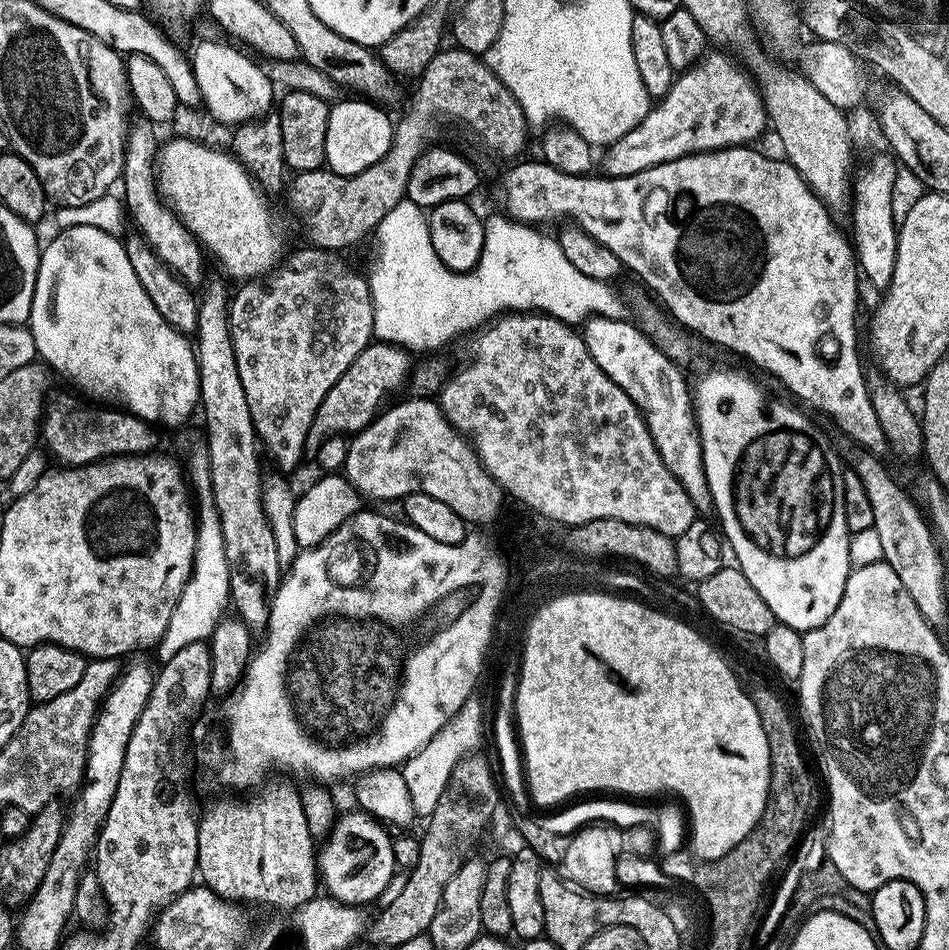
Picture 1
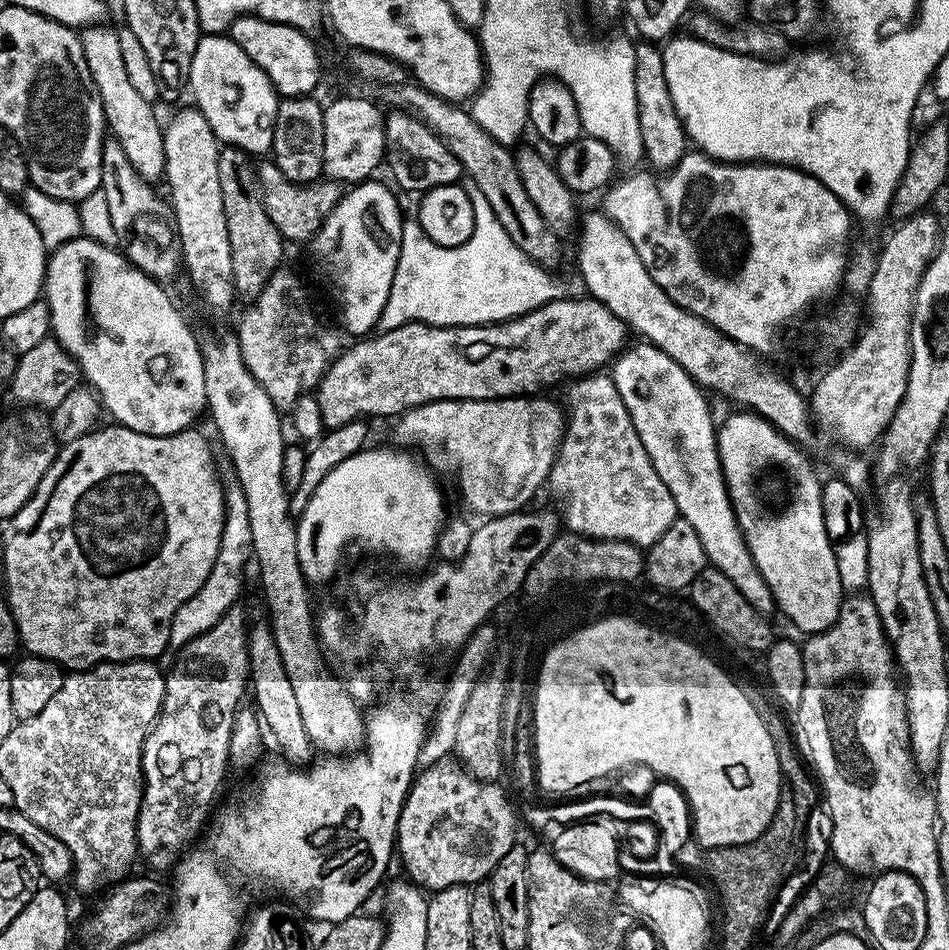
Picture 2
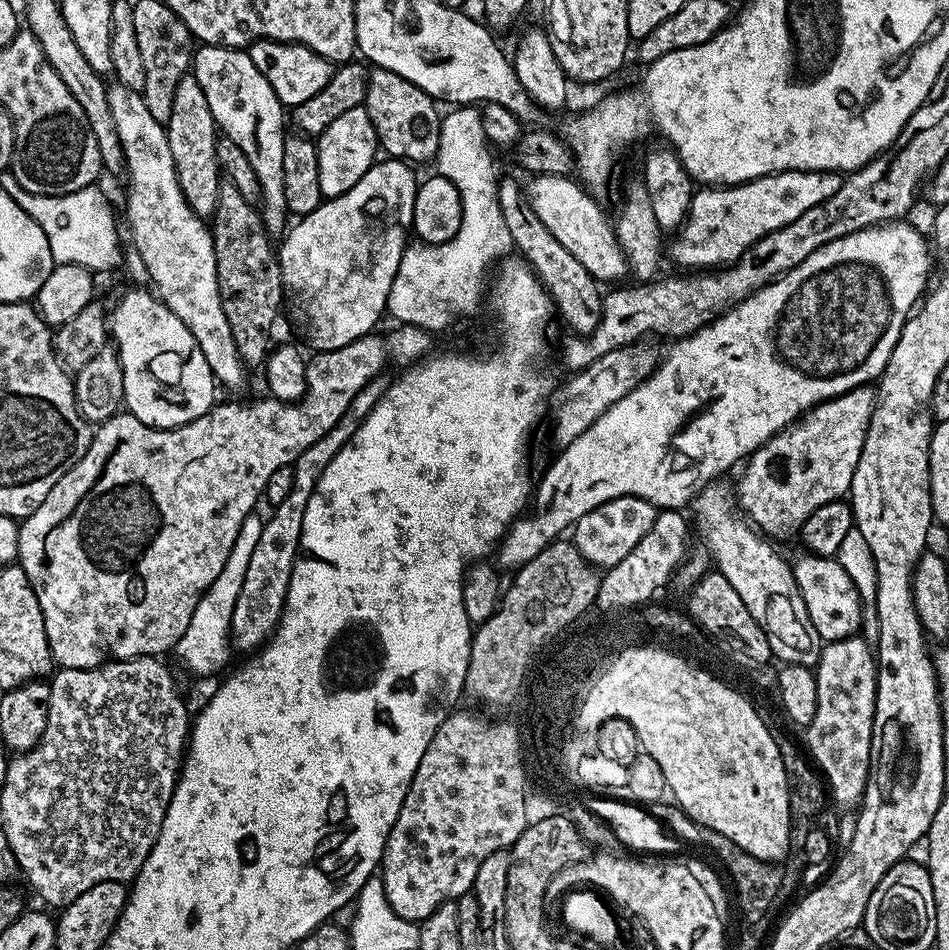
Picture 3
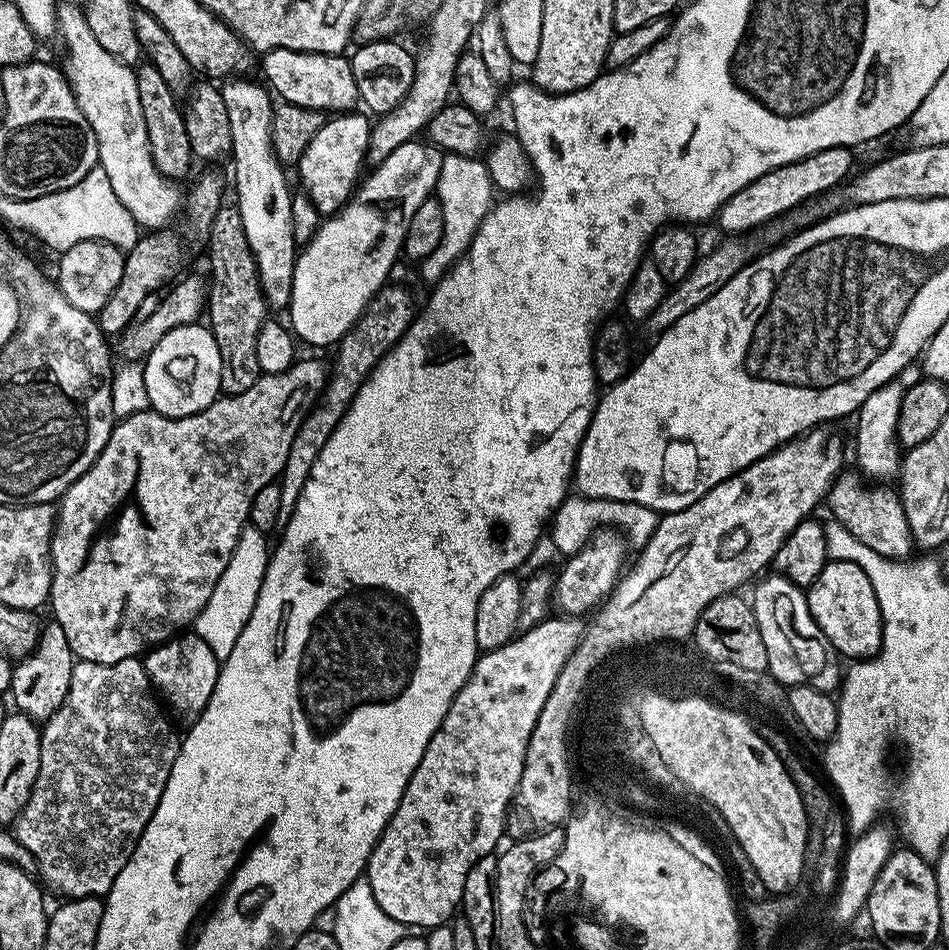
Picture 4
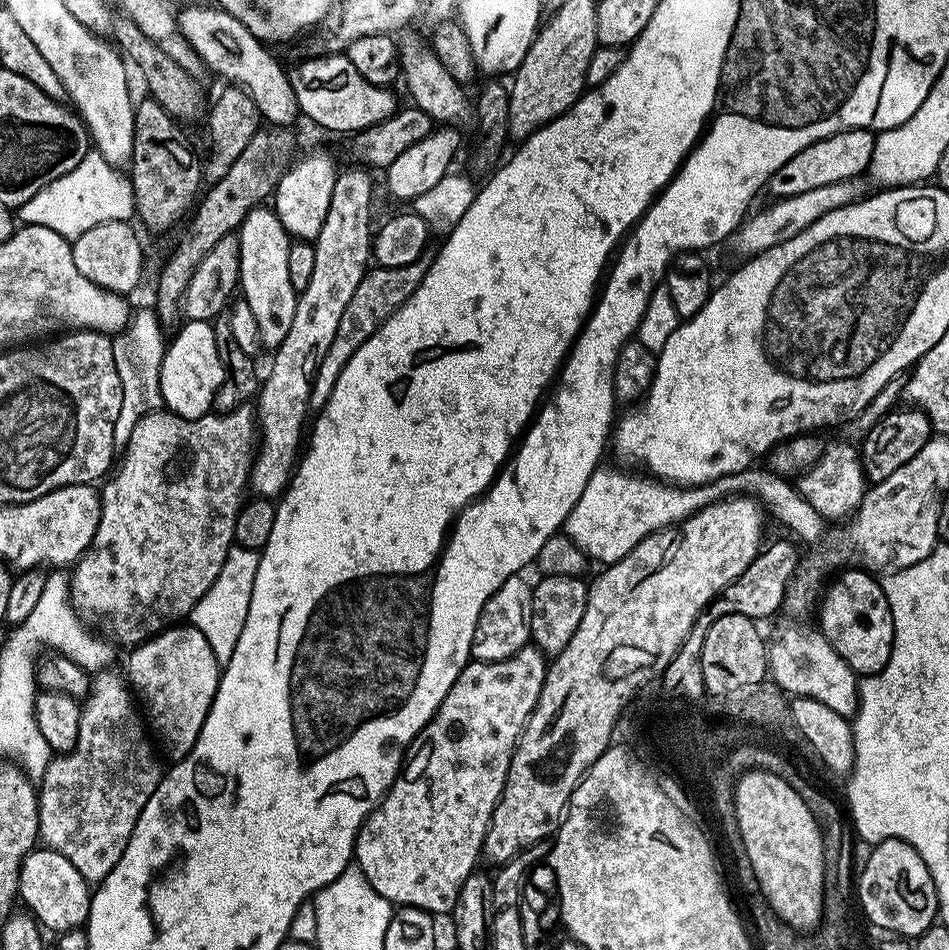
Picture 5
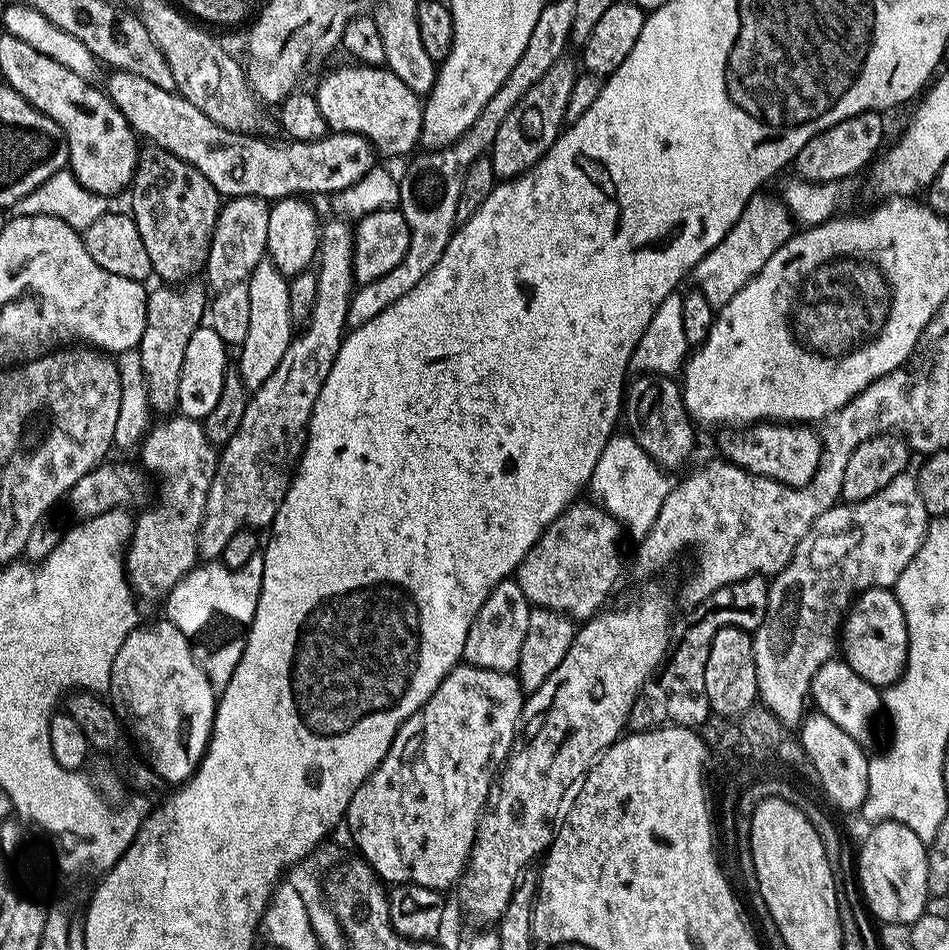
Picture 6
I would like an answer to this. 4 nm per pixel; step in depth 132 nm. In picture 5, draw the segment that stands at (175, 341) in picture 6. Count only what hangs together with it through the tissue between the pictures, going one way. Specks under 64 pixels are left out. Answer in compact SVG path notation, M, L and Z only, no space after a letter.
M275 126L261 127L260 131L254 134L254 138L250 138L250 146L246 146L246 150L238 154L238 162L234 162L234 166L226 170L226 178L211 185L203 193L190 214L184 237L177 242L176 249L169 254L168 261L165 262L164 269L156 280L154 309L161 325L168 326L176 319L181 319L181 304L187 286L190 285L191 275L198 269L198 264L206 254L209 254L222 238L233 235L250 210L261 207L267 201L264 199L267 196L269 199L275 193L276 183L284 177L293 159L290 133L291 131L281 130Z

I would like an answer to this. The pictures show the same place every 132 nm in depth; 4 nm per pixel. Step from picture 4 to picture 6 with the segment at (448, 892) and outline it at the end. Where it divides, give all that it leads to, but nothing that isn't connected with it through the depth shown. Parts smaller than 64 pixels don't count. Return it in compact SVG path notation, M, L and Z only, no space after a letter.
M461 662L450 670L428 701L400 723L400 729L390 742L390 750L386 750L380 765L356 791L346 813L346 825L360 851L357 853L385 885L418 884L439 892L459 885L494 781L516 741L525 699L526 693L513 673L476 668Z

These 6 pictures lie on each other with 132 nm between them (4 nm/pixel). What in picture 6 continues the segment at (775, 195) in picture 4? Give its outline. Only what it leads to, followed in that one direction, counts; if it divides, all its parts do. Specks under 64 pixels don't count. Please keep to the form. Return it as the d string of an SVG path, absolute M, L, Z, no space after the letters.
M863 112L822 130L817 136L810 138L810 142L806 142L802 150L798 150L794 161L795 175L812 183L828 183L855 177L864 167L865 171L881 151L880 143L884 140L884 118L879 112Z

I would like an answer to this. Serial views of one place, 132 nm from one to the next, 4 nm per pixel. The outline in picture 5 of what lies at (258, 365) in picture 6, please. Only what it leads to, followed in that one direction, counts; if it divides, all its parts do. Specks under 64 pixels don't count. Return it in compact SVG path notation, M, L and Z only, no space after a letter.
M261 206L250 210L246 214L244 221L240 223L238 229L240 238L240 282L239 291L242 299L249 304L251 313L260 331L260 343L265 349L274 350L286 338L286 333L290 331L290 325L294 322L294 310L296 309L296 298L298 293L294 286L290 284L289 259L287 252L290 245L288 231L282 226L275 211L271 207Z

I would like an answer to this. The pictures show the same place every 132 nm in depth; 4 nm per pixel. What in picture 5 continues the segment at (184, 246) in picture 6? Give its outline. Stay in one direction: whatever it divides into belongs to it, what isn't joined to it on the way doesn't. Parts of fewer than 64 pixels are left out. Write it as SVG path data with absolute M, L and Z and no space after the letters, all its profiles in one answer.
M151 98L135 105L134 138L130 149L130 179L136 203L135 215L152 232L168 232L192 212L202 187L202 160L187 148L179 123Z

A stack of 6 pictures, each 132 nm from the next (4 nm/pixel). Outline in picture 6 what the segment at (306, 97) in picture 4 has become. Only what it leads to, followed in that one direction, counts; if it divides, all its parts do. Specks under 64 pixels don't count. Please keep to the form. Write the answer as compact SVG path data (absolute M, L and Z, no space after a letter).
M351 66L352 68L336 68L333 72L328 72L320 80L320 85L314 88L314 95L316 97L316 105L318 110L322 110L322 118L326 118L329 129L333 132L356 132L360 136L364 136L372 143L373 148L381 157L384 156L404 156L407 157L409 153L420 143L420 131L422 130L422 122L424 121L424 109L422 107L421 97L414 94L414 90L410 90L410 86L406 86L406 82L402 82L402 78L398 78L398 74L394 74L386 66Z

